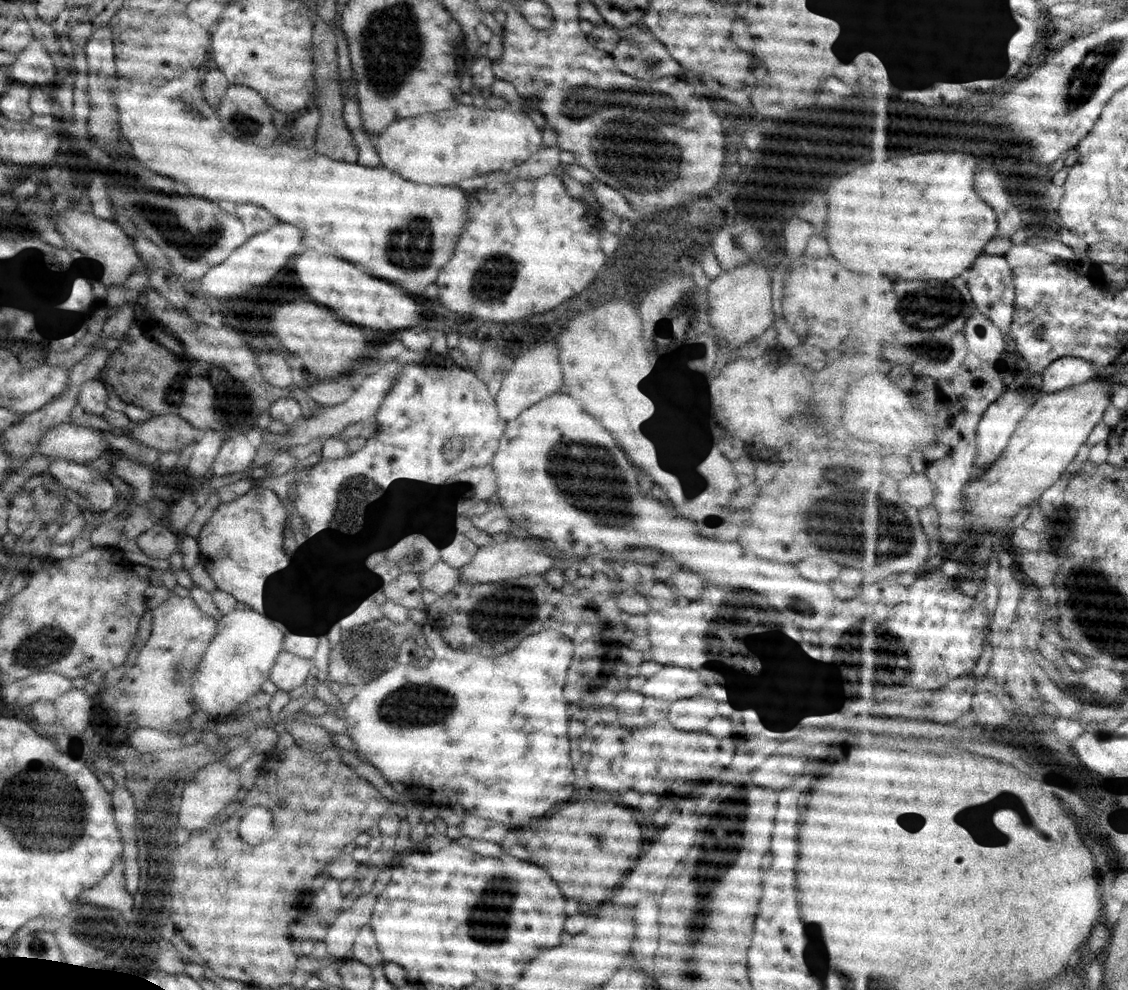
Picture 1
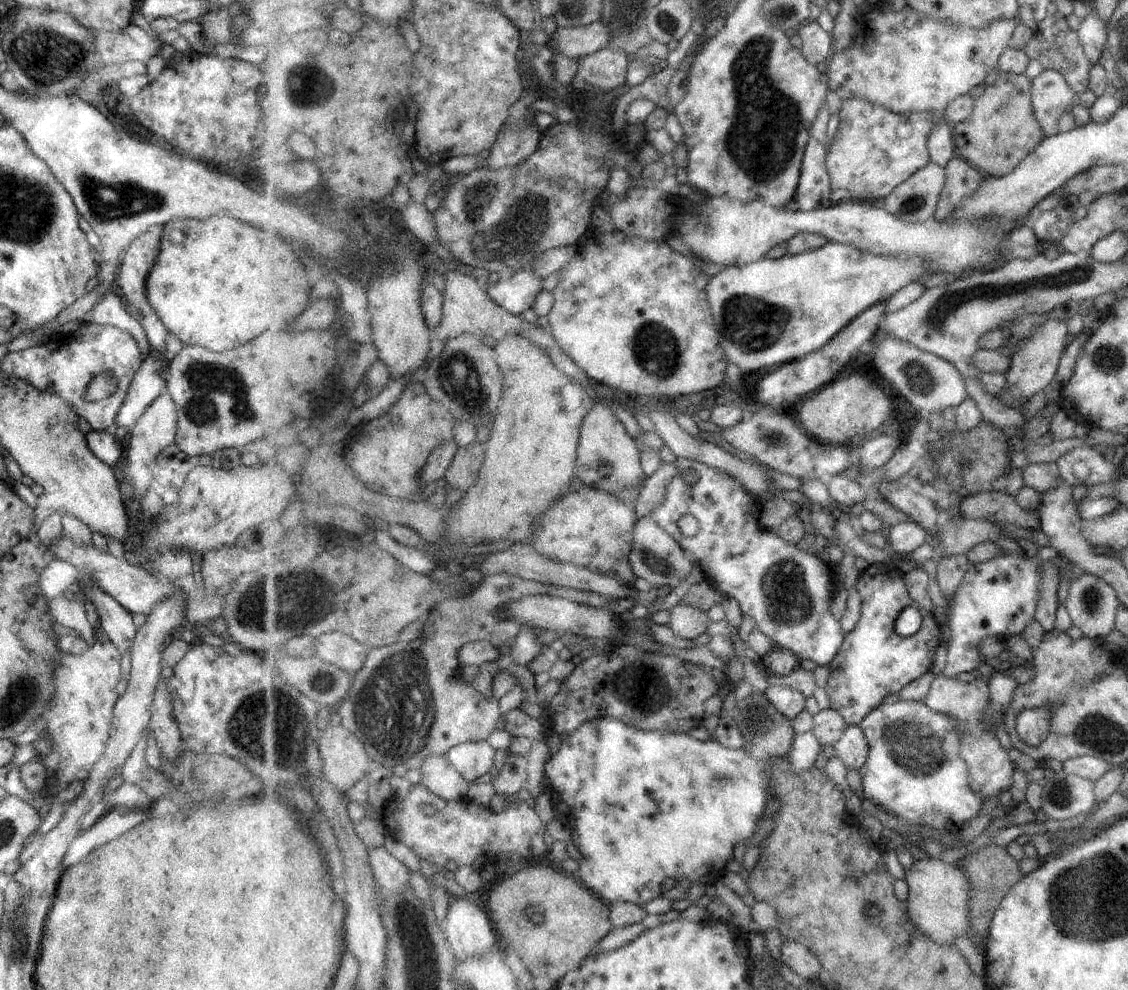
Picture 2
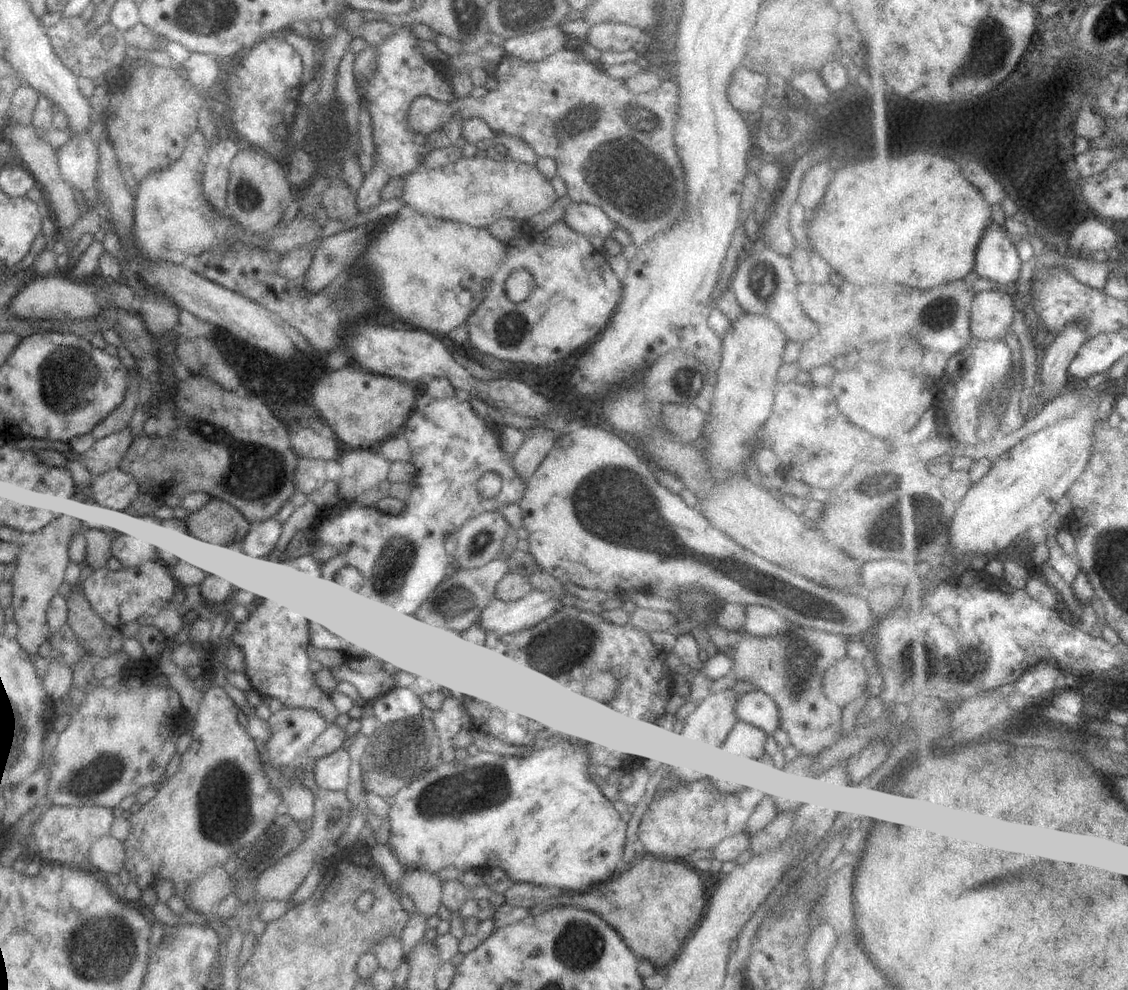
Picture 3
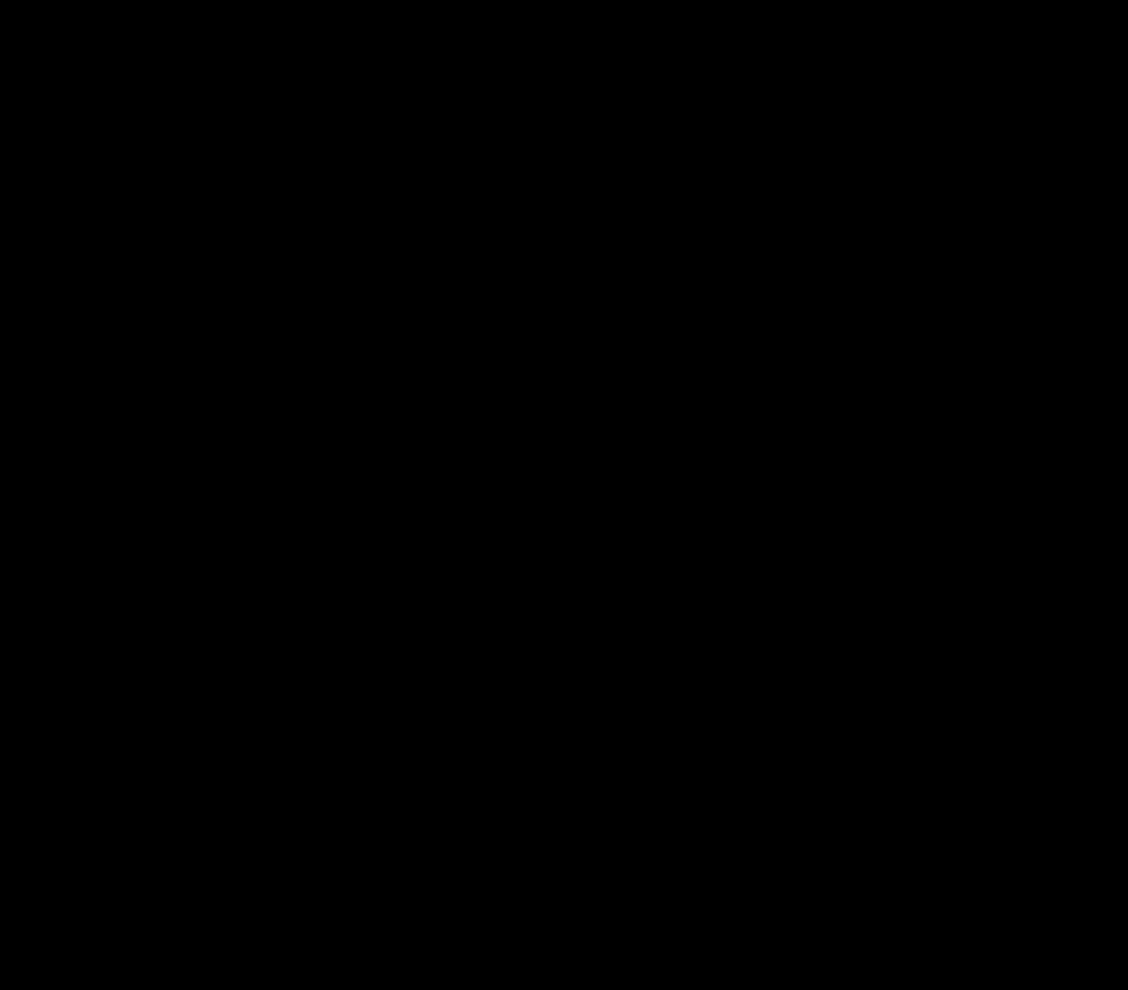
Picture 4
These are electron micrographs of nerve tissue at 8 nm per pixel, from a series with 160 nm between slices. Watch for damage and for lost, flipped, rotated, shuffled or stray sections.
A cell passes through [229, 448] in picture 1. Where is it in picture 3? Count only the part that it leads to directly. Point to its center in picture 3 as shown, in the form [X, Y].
[260, 540]

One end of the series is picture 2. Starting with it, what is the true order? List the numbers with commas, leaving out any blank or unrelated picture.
2, 1, 3

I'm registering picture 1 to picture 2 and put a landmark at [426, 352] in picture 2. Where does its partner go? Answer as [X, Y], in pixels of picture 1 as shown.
[720, 278]

